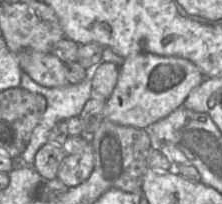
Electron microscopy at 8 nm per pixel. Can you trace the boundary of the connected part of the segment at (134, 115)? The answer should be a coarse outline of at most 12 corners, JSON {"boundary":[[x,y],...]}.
{"boundary":[[123,59],[104,120],[146,129],[205,75],[191,61]]}

